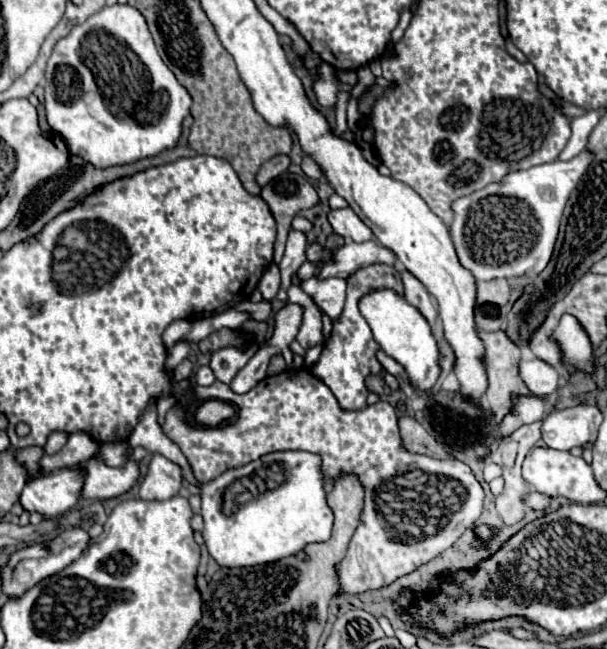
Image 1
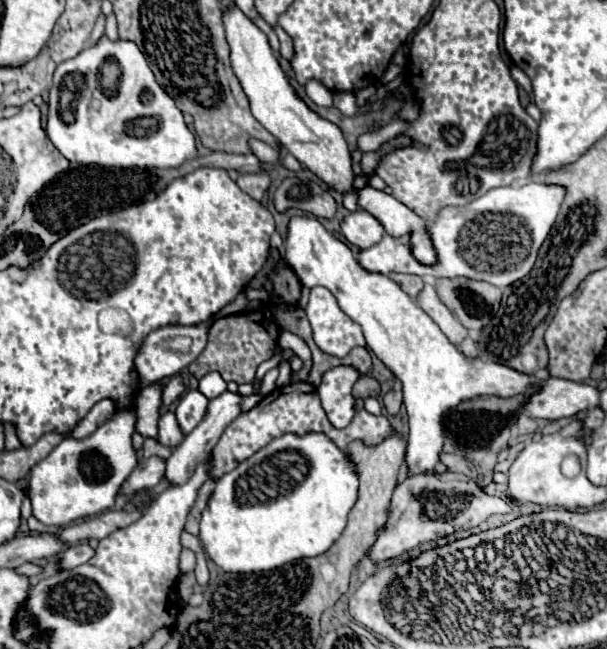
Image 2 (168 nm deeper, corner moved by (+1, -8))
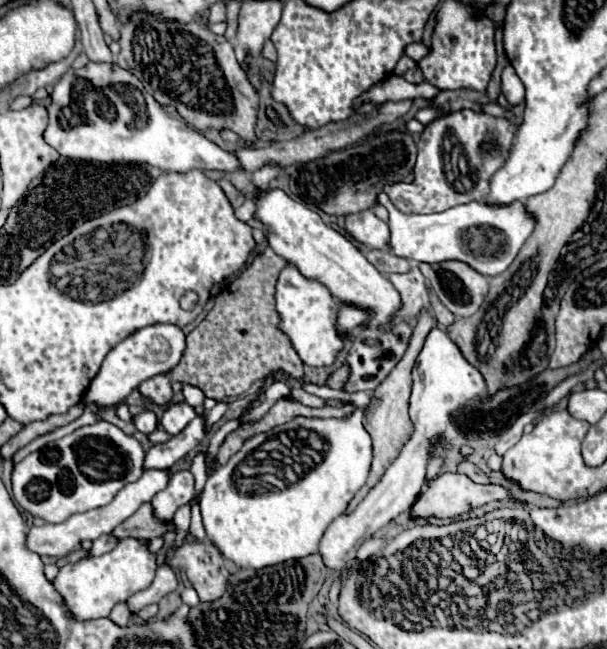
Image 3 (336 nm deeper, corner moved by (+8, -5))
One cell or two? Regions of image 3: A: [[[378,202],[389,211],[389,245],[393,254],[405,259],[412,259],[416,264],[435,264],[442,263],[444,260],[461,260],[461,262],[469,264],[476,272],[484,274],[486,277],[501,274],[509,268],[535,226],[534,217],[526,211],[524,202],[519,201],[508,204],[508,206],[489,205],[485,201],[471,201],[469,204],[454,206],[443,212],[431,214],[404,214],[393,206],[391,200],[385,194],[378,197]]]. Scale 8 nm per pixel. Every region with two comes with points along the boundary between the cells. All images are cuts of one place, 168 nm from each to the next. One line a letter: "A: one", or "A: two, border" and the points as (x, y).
A: one

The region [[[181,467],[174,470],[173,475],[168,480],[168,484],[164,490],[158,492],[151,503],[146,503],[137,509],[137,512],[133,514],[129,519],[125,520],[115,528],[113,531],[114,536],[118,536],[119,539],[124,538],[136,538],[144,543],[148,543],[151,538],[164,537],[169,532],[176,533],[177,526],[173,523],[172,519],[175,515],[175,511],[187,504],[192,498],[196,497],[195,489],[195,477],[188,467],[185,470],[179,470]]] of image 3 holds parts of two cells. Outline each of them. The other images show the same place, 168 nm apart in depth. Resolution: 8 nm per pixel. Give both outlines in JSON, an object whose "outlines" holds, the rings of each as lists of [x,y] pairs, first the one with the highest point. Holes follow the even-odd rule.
{"outlines":[[[[188,467],[178,472],[180,468],[174,470],[166,488],[151,500],[155,516],[163,522],[172,521],[175,511],[197,496],[192,472]]],[[[146,503],[137,509],[129,519],[125,520],[115,528],[114,536],[119,539],[136,538],[144,543],[148,543],[151,538],[164,537],[169,532],[176,533],[177,526],[173,521],[163,522],[155,516],[151,503]]]]}

